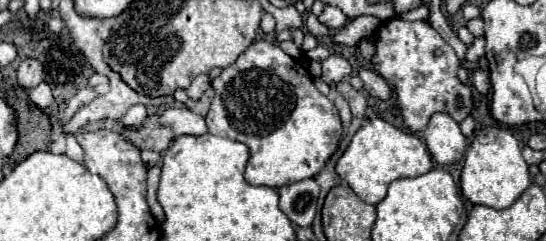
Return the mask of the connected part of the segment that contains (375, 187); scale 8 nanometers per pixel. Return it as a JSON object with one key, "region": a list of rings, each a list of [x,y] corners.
{"region":[[[374,118],[366,126],[362,126],[354,134],[346,152],[336,162],[338,176],[346,180],[348,186],[356,192],[356,196],[368,204],[378,204],[386,196],[390,182],[406,176],[422,176],[430,170],[432,170],[432,156],[426,144],[418,136],[394,128],[382,118]]]}

